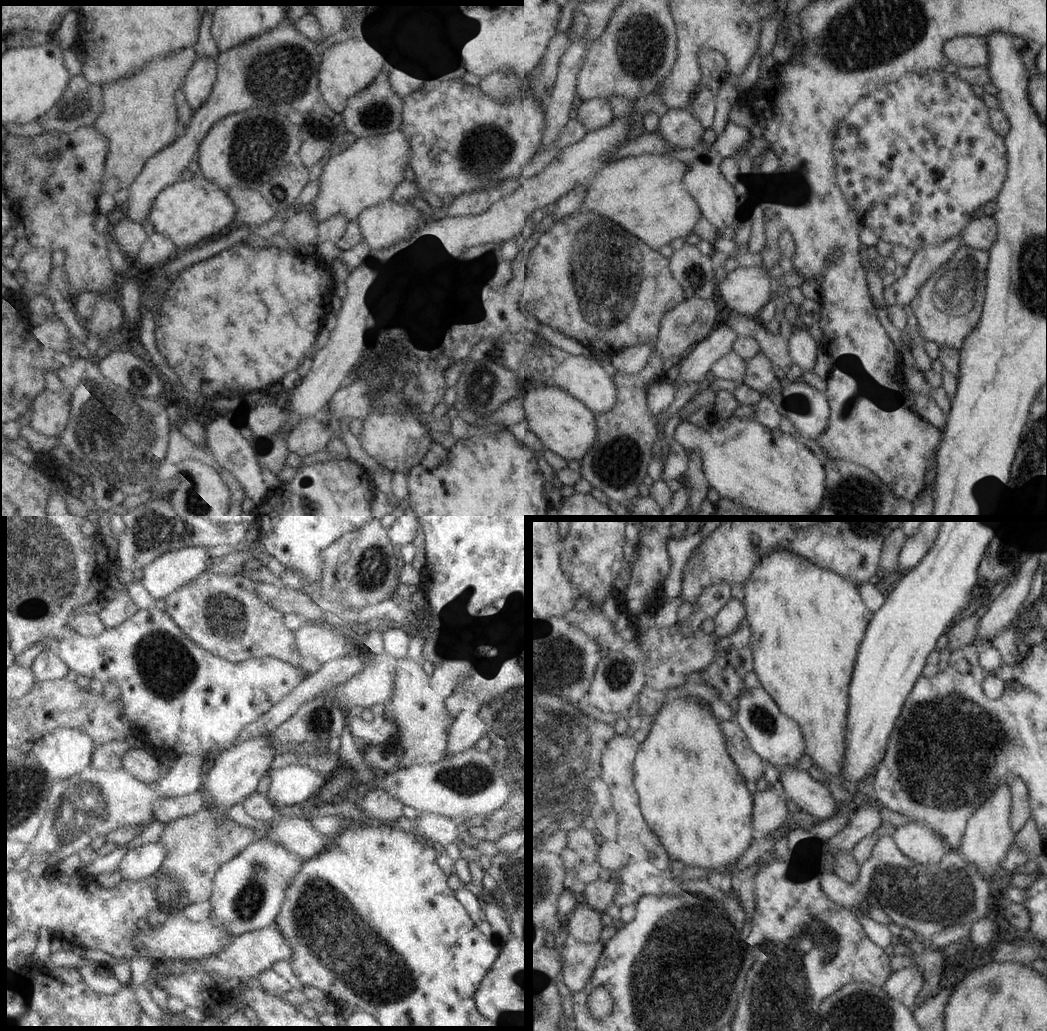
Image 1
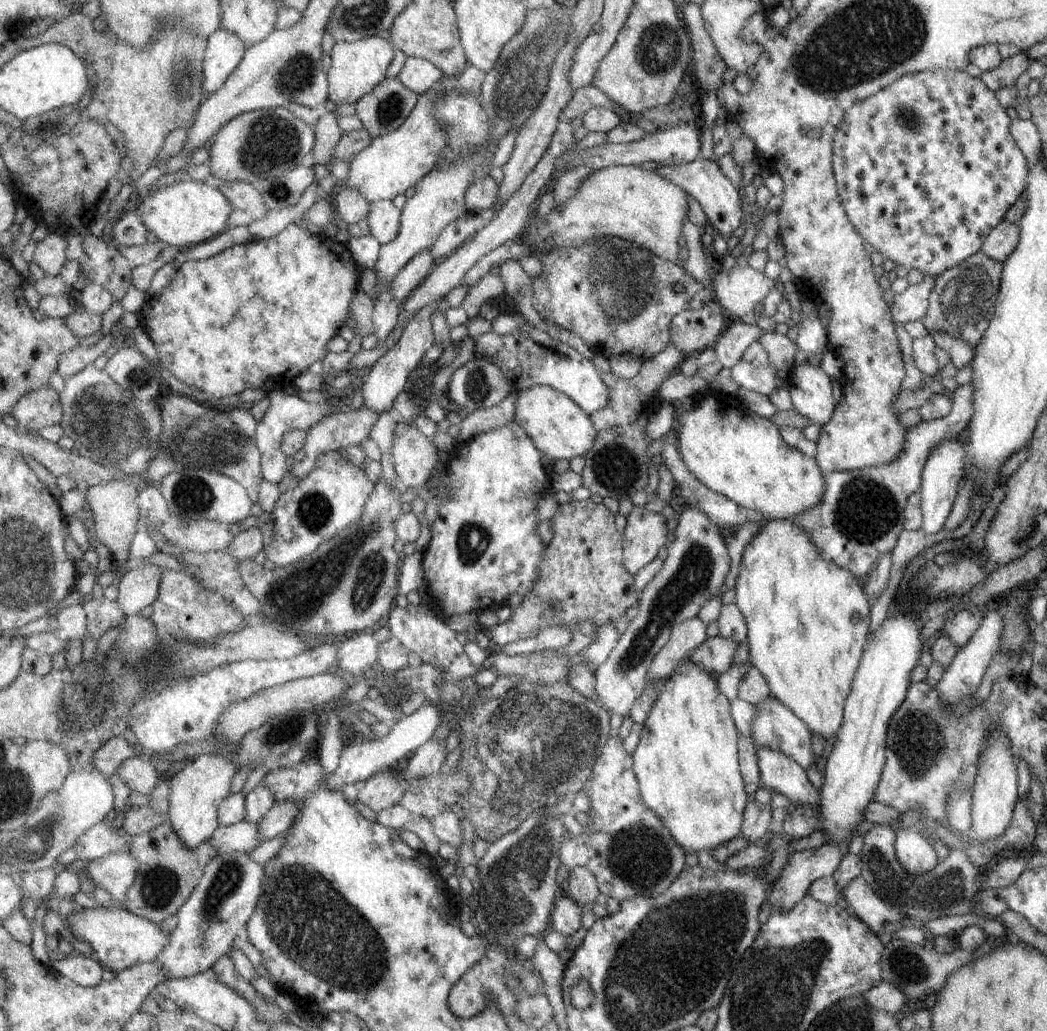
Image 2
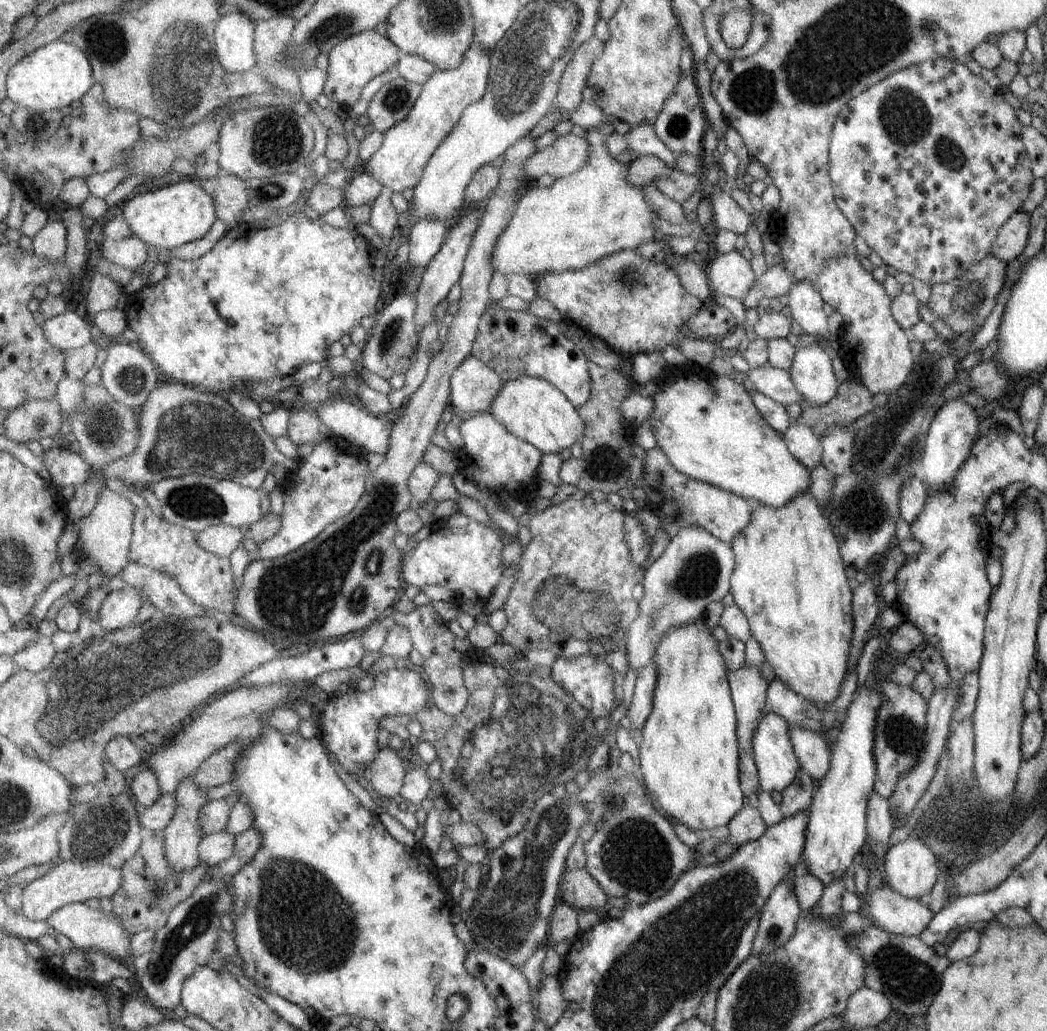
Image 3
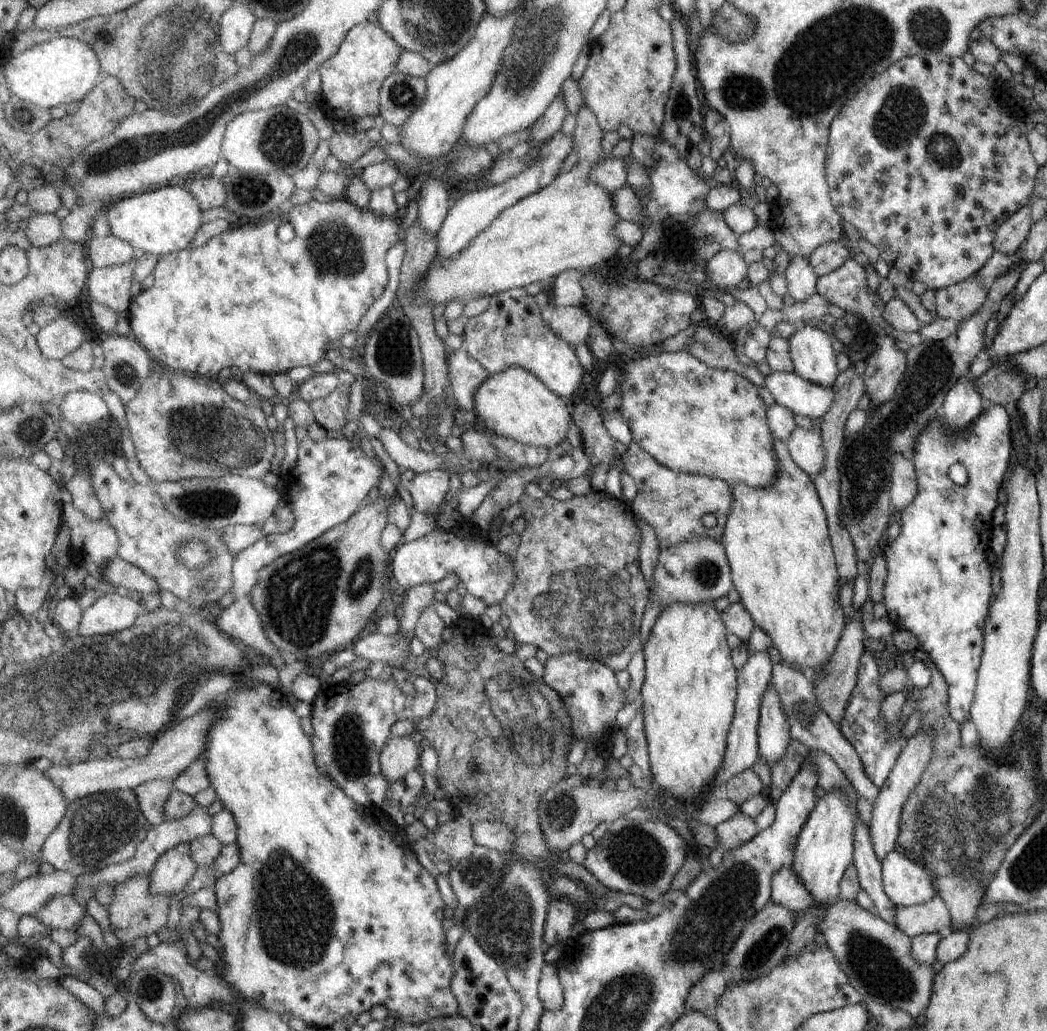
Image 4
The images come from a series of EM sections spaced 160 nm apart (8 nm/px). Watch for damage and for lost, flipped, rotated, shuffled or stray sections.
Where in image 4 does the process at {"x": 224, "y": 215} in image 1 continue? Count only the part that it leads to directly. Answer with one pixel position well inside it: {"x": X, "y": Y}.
{"x": 164, "y": 221}

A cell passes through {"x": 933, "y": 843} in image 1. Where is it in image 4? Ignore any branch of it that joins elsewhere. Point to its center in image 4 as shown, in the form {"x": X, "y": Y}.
{"x": 906, "y": 883}

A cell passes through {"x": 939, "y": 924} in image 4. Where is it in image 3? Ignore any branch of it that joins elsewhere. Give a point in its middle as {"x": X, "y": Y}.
{"x": 896, "y": 915}

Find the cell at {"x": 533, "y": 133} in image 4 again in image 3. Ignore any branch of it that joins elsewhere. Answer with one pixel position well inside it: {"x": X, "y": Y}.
{"x": 573, "y": 80}

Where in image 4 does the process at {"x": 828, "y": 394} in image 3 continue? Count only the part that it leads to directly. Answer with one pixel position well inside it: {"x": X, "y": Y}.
{"x": 813, "y": 357}

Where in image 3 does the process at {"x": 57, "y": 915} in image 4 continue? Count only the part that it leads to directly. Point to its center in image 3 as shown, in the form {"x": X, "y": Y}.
{"x": 89, "y": 929}

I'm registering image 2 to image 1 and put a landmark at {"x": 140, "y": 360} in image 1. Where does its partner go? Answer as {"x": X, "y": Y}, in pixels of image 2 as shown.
{"x": 146, "y": 361}

